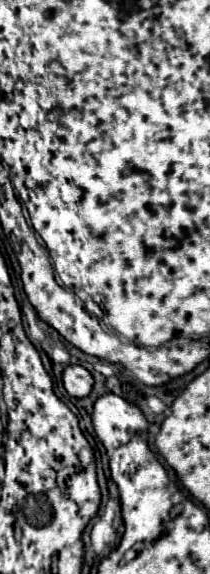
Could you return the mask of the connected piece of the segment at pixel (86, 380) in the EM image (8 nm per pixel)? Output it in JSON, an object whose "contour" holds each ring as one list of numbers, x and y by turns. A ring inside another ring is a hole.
{"contour":[[67,366,63,370,63,386,69,396,85,398,91,392,93,376,83,366]]}

